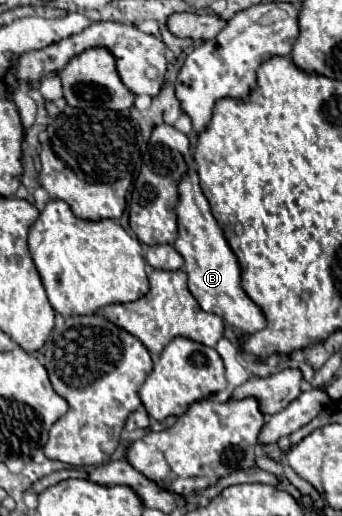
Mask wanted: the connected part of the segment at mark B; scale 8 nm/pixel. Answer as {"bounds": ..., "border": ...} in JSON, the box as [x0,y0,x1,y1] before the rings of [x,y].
{"bounds":[175,168,267,334],"border":[[[191,168],[179,184],[179,204],[175,212],[179,218],[179,238],[175,242],[175,248],[185,258],[189,290],[197,298],[199,306],[205,312],[221,316],[237,334],[253,334],[257,330],[263,330],[267,320],[261,308],[241,288],[241,270],[237,256],[229,248],[221,226],[211,214],[209,202],[199,188],[199,178],[195,168]]]}

